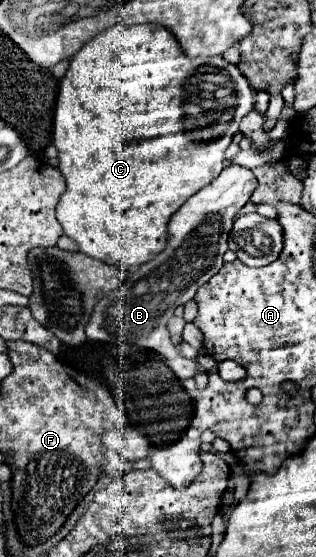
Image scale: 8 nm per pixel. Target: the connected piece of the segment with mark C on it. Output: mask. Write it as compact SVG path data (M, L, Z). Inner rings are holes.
M114 24L112 28L100 32L98 36L94 36L92 40L88 40L70 60L70 66L64 74L64 78L60 80L60 92L58 92L58 102L56 102L53 120L52 142L58 148L58 168L66 178L66 192L62 194L58 206L56 206L56 218L60 222L60 226L64 228L64 234L74 240L78 244L78 250L98 258L102 262L114 264L122 270L128 270L132 266L140 266L144 262L148 262L152 256L156 256L162 248L164 242L168 238L168 220L170 216L190 198L194 196L198 190L202 190L204 186L208 186L224 168L224 152L232 142L234 132L238 132L238 124L244 118L244 114L248 114L252 110L254 100L246 100L250 96L250 84L246 84L246 78L236 70L236 66L228 64L222 56L212 56L212 58L190 58L186 52L182 52L178 40L174 40L174 34L168 32L168 28L160 26L160 24L138 24L138 26L122 26L122 24ZM200 64L212 64L212 68L220 68L230 72L230 78L236 80L236 116L232 116L230 110L230 122L212 122L212 116L206 118L206 112L218 112L218 108L212 108L212 102L206 100L206 104L194 104L194 92L192 86L188 84L188 76L192 76L192 72L196 72L196 68L200 68ZM220 126L224 126L222 136L218 136Z

